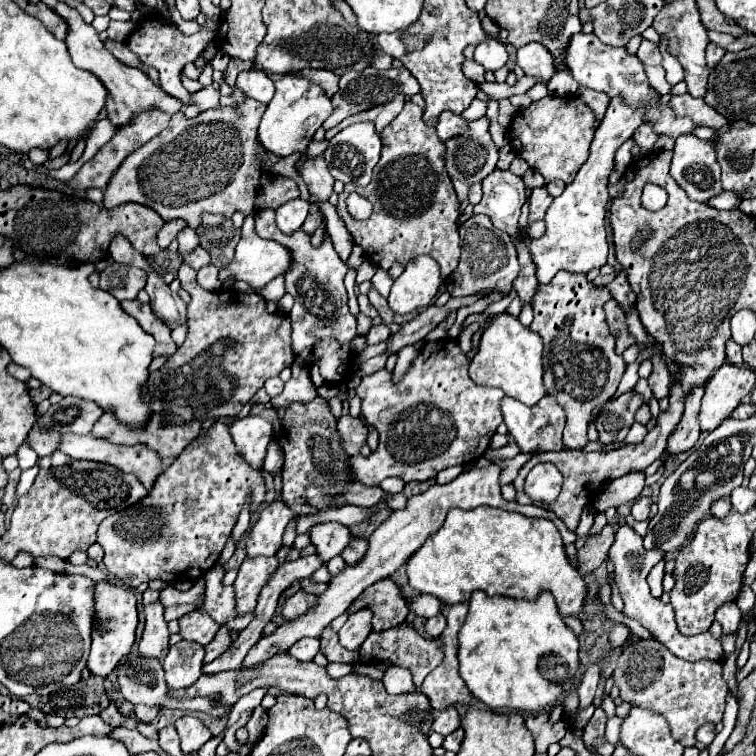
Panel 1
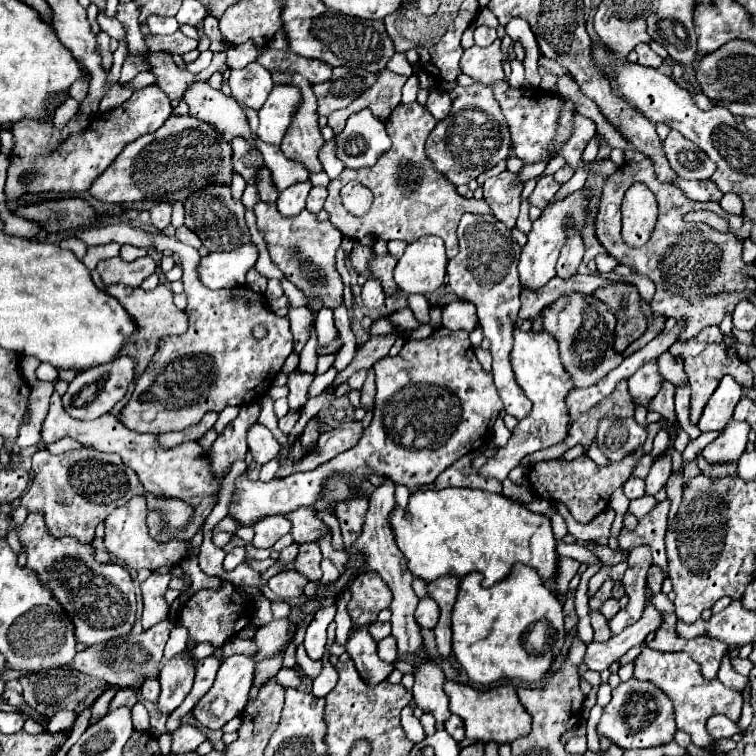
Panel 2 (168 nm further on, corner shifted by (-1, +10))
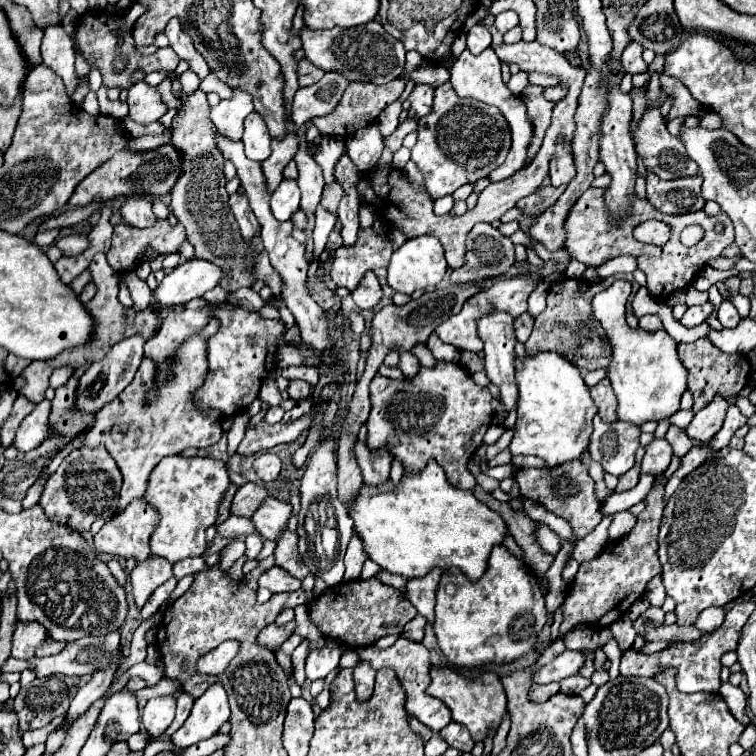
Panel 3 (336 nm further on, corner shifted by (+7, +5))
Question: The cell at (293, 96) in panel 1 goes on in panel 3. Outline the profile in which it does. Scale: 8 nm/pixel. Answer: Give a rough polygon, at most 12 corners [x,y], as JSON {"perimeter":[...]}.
{"perimeter":[[258,113],[244,121],[242,143],[252,161],[270,155],[268,127]]}

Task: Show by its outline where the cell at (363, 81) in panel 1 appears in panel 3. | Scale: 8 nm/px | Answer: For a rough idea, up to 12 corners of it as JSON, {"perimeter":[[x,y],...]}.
{"perimeter":[[330,71],[300,87],[292,121],[304,125],[338,105],[348,79]]}

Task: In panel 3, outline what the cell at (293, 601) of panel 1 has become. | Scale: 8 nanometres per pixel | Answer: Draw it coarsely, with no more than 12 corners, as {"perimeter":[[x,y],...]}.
{"perimeter":[[274,565],[260,575],[258,585],[272,593],[300,589],[284,569]]}

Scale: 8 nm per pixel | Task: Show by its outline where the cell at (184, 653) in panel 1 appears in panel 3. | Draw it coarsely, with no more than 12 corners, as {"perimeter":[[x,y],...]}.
{"perimeter":[[176,699],[148,701],[142,725],[152,741],[164,735],[174,719]]}

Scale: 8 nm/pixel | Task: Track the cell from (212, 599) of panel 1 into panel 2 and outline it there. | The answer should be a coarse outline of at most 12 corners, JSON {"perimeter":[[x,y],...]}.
{"perimeter":[[234,548],[224,558],[224,570],[232,572],[244,562],[244,548]]}

